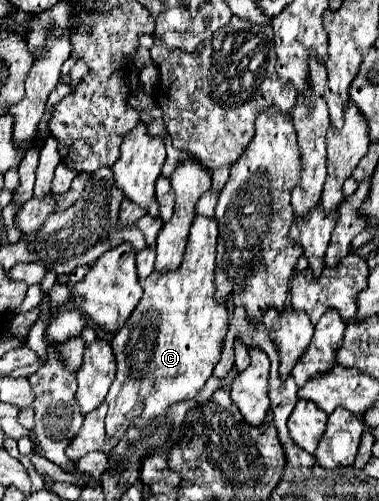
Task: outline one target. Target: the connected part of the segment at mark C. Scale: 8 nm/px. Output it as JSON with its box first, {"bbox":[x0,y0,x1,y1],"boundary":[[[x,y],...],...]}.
{"bbox":[105,216,227,438],"boundary":[[[195,216],[191,224],[191,234],[185,250],[185,258],[181,266],[173,272],[153,272],[151,276],[141,280],[143,286],[143,298],[133,310],[133,316],[125,322],[125,326],[115,334],[111,340],[115,358],[117,358],[117,374],[115,380],[107,392],[105,402],[109,404],[107,410],[107,436],[111,438],[117,426],[127,422],[125,414],[141,402],[143,414],[135,418],[131,424],[137,428],[145,428],[149,420],[161,418],[167,414],[169,406],[191,400],[195,394],[205,386],[207,378],[213,372],[213,364],[217,364],[217,356],[221,356],[221,344],[227,334],[227,306],[225,302],[215,302],[215,246],[217,246],[217,220],[215,218],[205,218],[205,216]]]}

